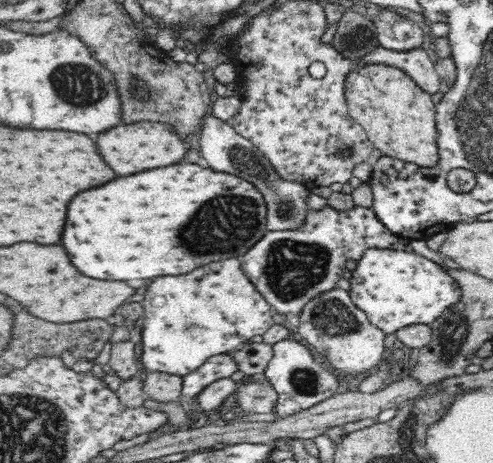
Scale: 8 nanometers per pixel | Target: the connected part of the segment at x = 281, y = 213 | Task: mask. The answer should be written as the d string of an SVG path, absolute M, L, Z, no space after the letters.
M208 114L203 119L199 138L200 149L208 166L216 172L227 172L251 182L266 200L266 228L269 231L298 230L308 218L308 195L311 194L302 183L284 180L278 176L272 163L247 138L238 134L231 123Z

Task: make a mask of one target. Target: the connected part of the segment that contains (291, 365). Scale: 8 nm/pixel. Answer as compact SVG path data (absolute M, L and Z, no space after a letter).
M286 339L272 345L272 350L272 358L268 361L263 376L268 378L278 393L279 400L273 412L278 413L280 417L307 410L338 392L342 378L338 378L338 374L330 372L328 368L322 368L322 364L314 360L309 347L301 342Z

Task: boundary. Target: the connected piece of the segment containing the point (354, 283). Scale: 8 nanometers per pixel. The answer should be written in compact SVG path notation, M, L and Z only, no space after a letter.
M367 248L350 276L350 297L369 321L385 334L411 324L427 324L460 302L460 287L446 268L413 252L392 248Z

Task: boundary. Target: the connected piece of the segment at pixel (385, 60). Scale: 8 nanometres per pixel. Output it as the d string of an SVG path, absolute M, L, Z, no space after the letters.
M378 44L376 50L356 60L360 60L358 68L362 68L366 63L394 66L406 73L422 90L431 95L440 90L441 82L439 74L436 73L435 64L430 61L428 54L422 48L396 52Z

